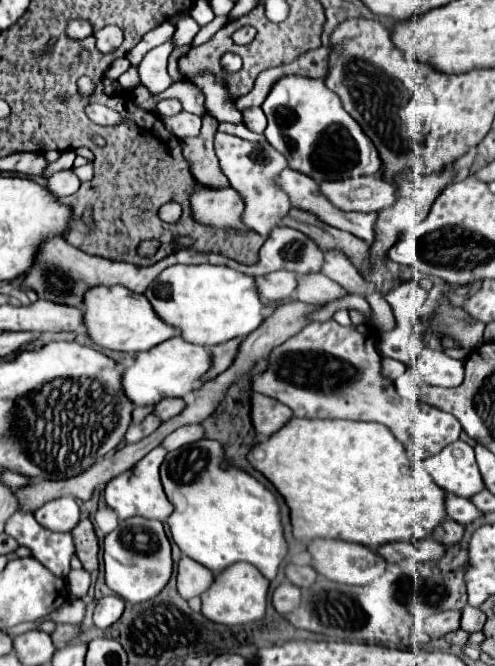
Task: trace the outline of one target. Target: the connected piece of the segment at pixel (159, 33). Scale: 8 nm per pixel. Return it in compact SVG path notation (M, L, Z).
M165 21L165 23L161 23L159 27L151 29L151 31L141 39L141 43L127 55L129 61L131 61L133 65L139 65L139 63L141 63L141 57L145 57L145 53L151 51L153 47L161 45L163 41L167 41L167 39L173 35L173 31L175 31L175 27L173 27L169 21Z

